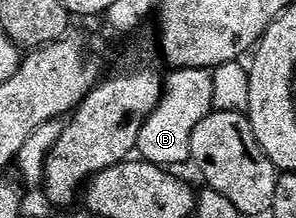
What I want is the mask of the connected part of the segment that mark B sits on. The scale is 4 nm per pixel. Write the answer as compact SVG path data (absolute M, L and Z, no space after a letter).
M205 68L172 69L169 74L164 79L162 98L143 123L135 146L140 159L159 167L178 168L191 160L193 130L214 109L213 76Z

